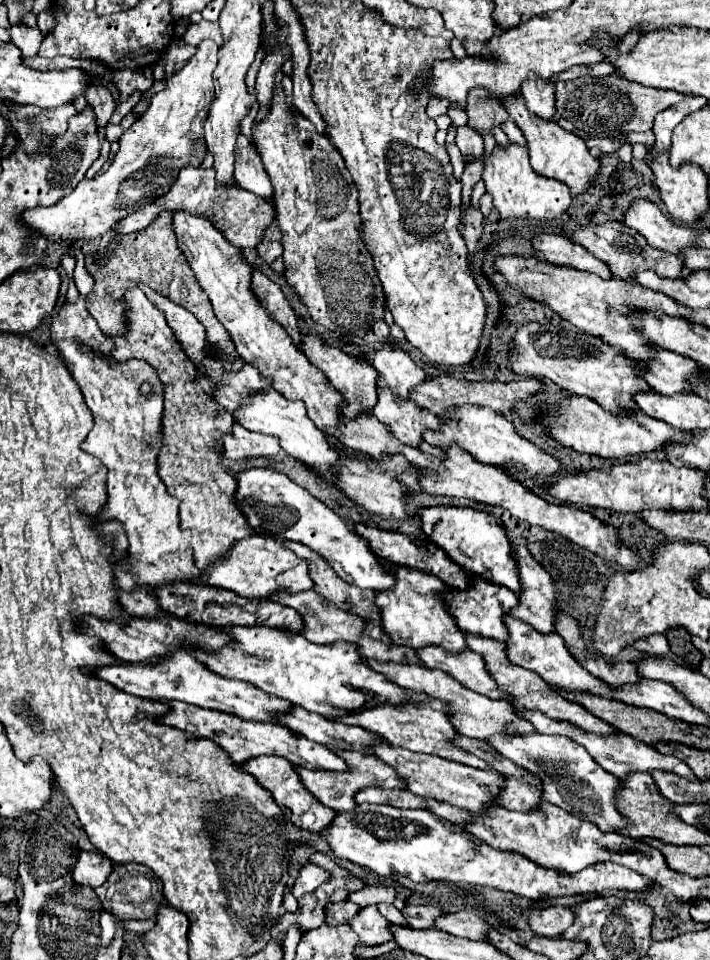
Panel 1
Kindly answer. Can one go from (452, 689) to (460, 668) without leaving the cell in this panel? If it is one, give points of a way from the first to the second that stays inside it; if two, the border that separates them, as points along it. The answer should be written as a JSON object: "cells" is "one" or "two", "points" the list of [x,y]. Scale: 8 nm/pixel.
{"cells":"two","points":[[421,664],[427,668],[446,672],[455,680],[458,680],[459,684],[462,684],[465,688],[487,696],[491,700],[509,698]]}

